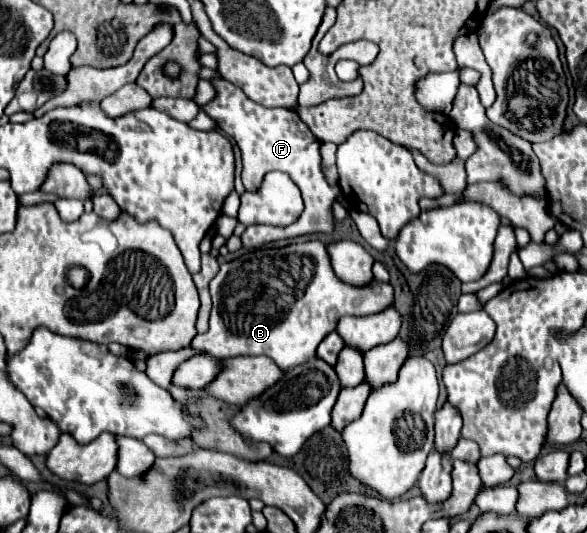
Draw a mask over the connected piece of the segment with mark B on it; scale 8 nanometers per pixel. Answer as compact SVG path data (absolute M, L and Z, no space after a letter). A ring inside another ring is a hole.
M320 241L296 243L272 255L262 255L262 257L258 257L256 253L250 255L246 253L234 261L222 263L218 275L210 283L210 295L212 295L212 313L214 313L210 315L210 329L204 335L196 335L190 345L218 359L228 359L238 355L266 355L282 371L288 371L312 359L316 355L316 347L328 333L336 329L340 317L376 315L392 307L394 303L394 291L390 283L372 281L368 287L360 287L360 289L340 283L330 267L328 251Z

